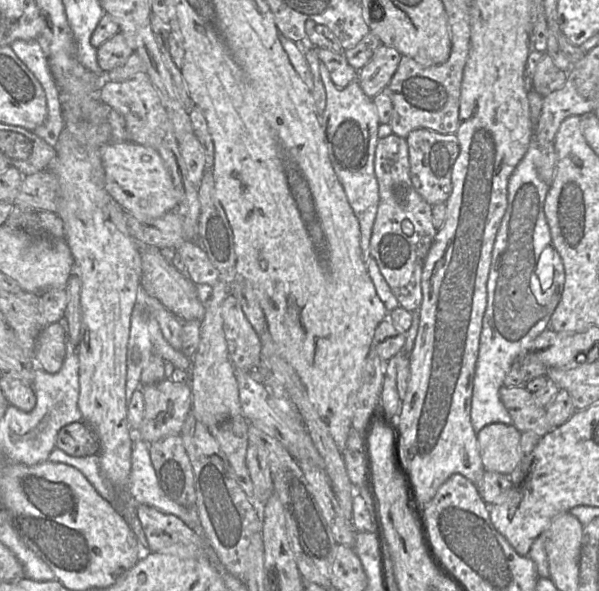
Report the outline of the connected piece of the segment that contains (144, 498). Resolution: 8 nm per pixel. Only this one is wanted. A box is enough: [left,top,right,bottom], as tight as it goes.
[127,440,203,537]

